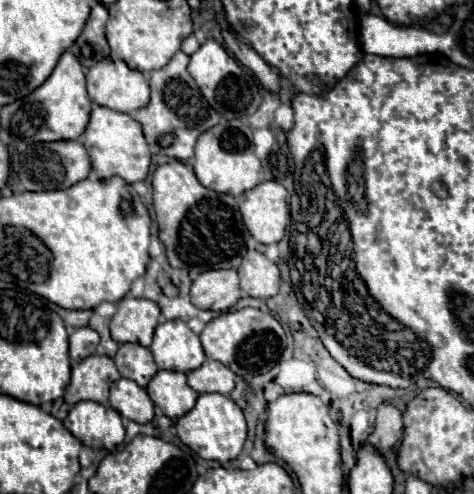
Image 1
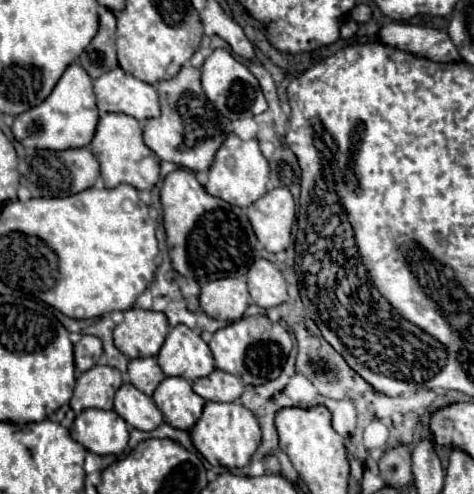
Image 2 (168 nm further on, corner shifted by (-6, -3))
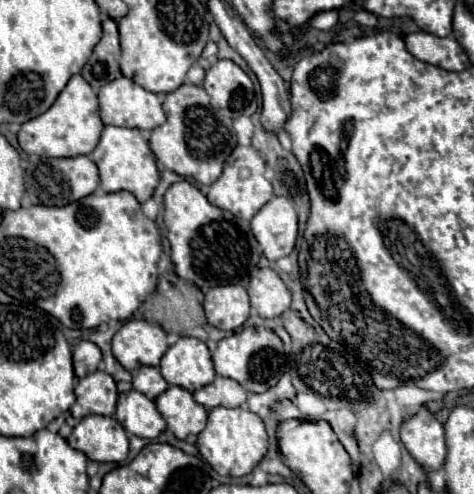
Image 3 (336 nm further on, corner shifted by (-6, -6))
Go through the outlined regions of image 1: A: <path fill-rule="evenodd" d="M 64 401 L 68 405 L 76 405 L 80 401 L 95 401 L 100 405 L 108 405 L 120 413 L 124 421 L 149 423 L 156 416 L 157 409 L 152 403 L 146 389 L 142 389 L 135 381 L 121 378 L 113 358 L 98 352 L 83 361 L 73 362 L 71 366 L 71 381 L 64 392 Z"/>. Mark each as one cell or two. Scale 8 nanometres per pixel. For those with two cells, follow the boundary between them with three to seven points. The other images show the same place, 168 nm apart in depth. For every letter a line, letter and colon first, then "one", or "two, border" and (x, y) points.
A: two, border (120, 378), (108, 389), (108, 404)

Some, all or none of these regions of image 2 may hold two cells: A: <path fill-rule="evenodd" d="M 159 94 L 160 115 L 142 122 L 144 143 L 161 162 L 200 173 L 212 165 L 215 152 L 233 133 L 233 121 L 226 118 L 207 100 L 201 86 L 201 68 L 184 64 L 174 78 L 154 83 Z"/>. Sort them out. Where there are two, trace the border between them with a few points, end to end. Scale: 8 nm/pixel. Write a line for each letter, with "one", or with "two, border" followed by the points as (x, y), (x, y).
A: one

